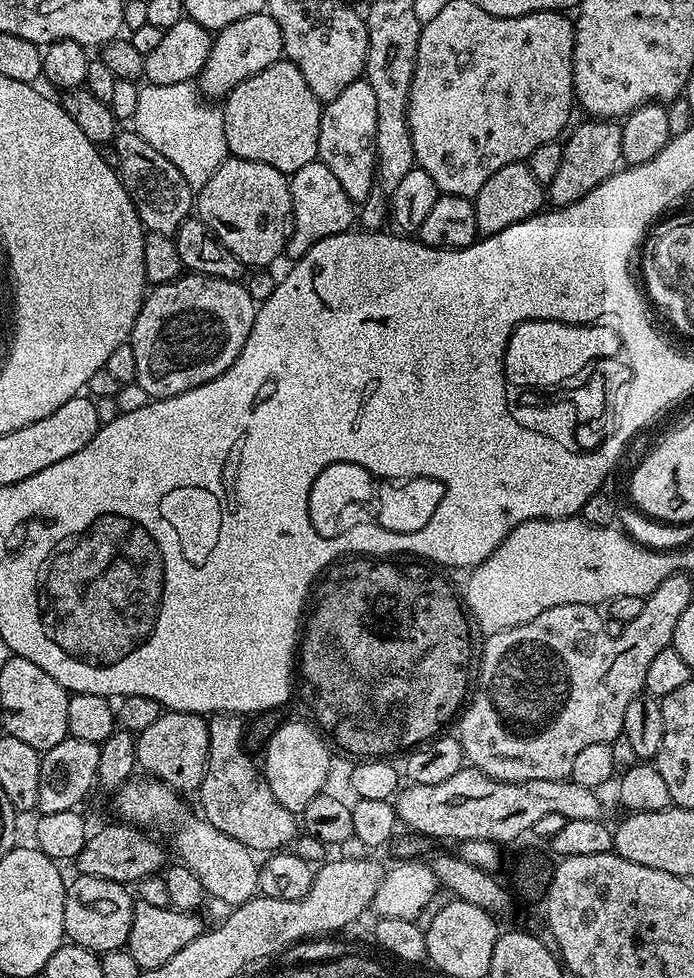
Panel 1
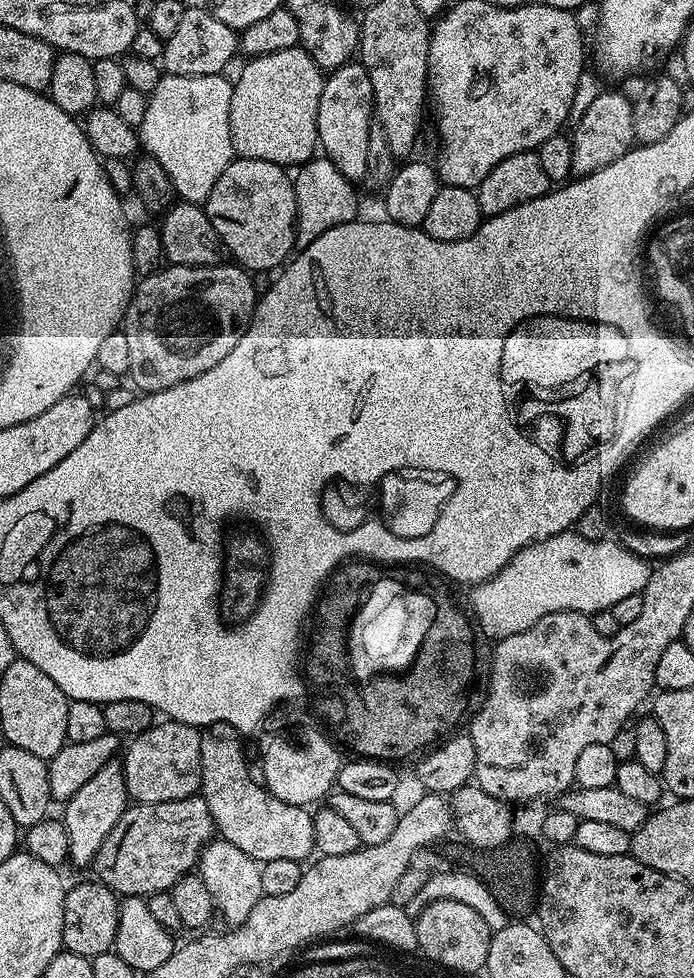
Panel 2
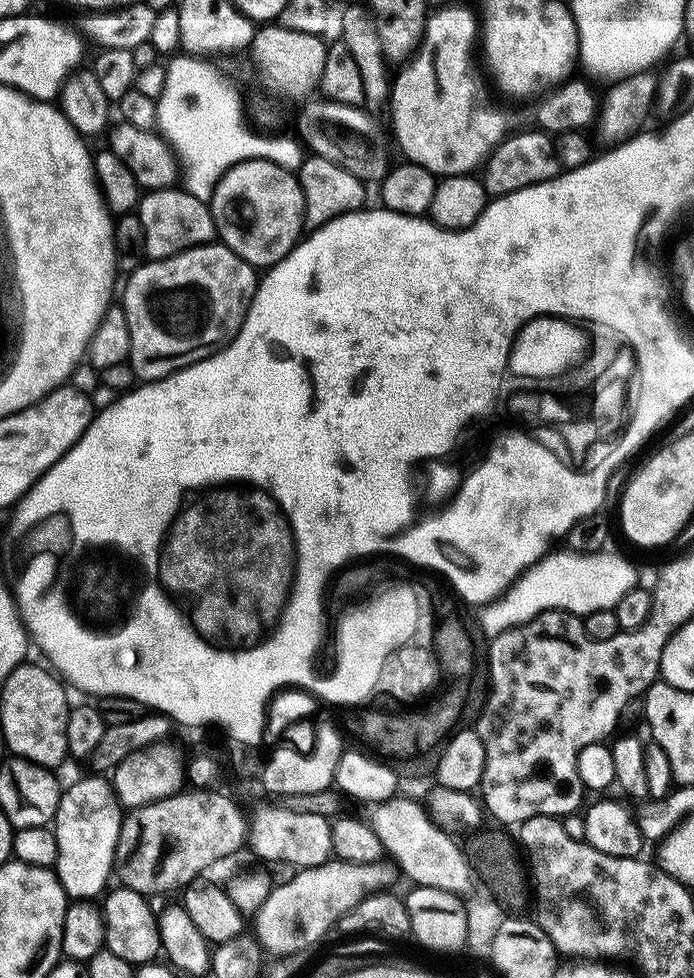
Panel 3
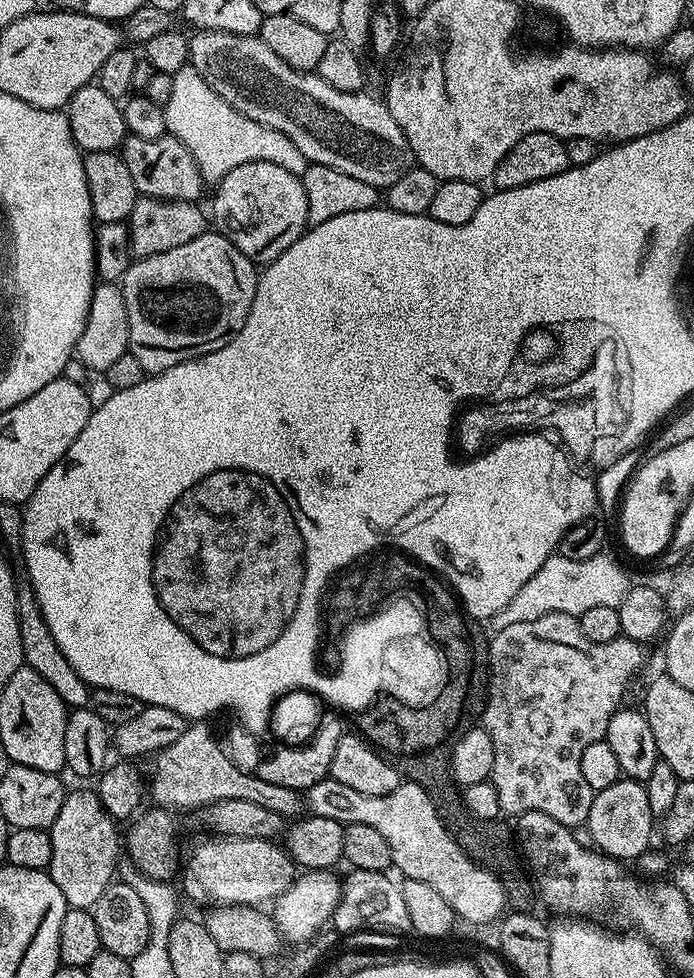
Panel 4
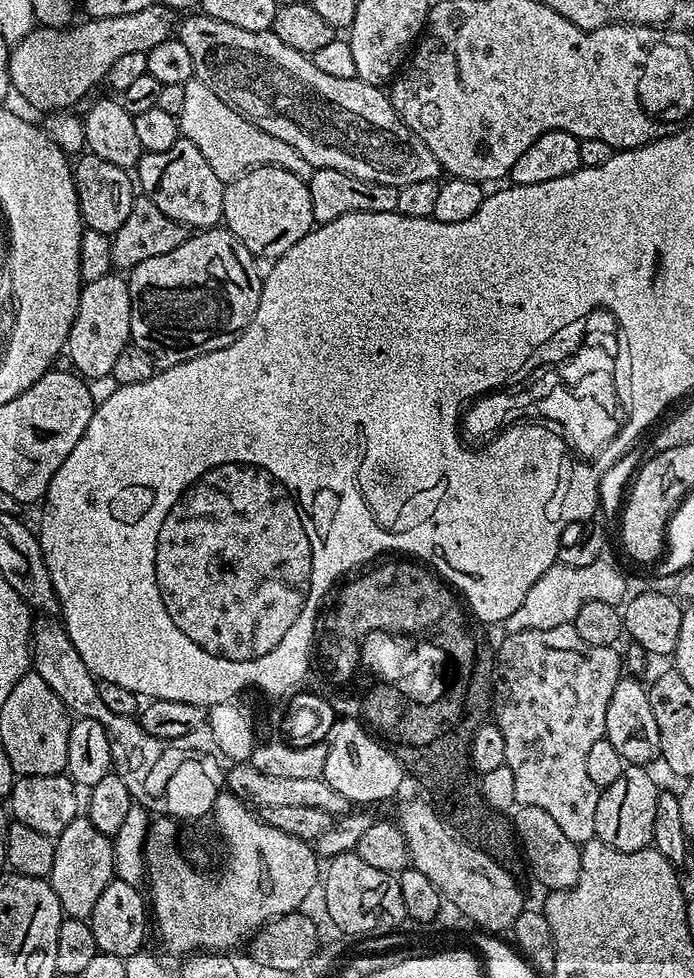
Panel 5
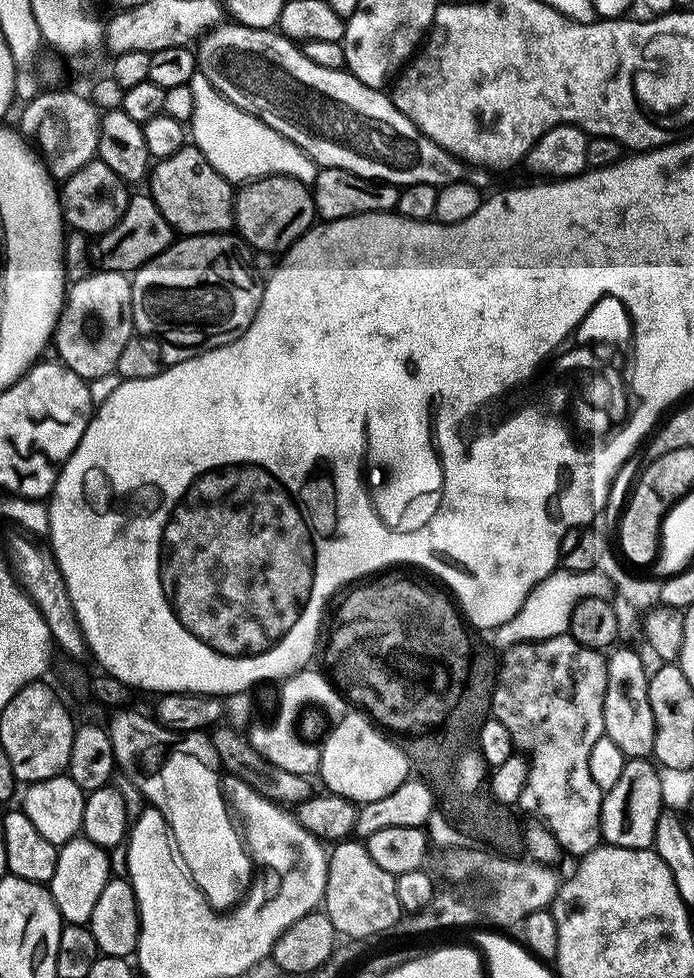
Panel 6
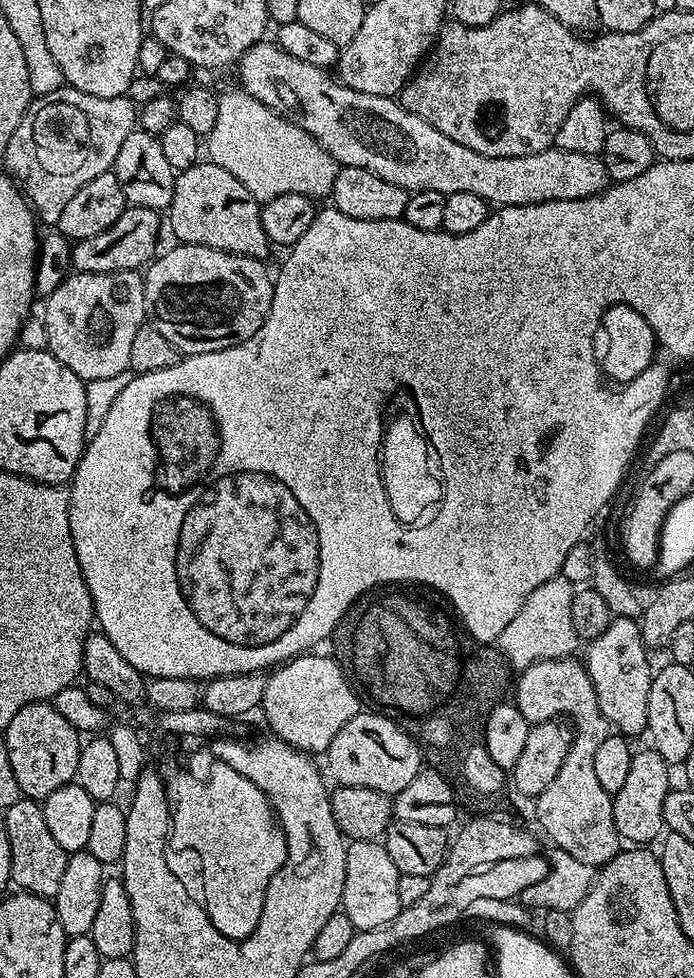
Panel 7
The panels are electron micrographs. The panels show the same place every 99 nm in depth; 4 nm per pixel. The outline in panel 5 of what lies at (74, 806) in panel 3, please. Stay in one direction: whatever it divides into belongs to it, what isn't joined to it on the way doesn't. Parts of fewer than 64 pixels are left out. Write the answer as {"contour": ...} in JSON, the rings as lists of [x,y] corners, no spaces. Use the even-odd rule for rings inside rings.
{"contour":[[[80,814],[70,822],[70,826],[66,826],[66,830],[62,830],[60,836],[55,837],[54,843],[56,849],[54,850],[54,866],[50,883],[52,889],[58,894],[61,913],[73,920],[88,920],[94,910],[94,902],[98,902],[98,894],[102,894],[102,890],[106,890],[108,883],[114,879],[112,841],[92,825],[87,815]]]}

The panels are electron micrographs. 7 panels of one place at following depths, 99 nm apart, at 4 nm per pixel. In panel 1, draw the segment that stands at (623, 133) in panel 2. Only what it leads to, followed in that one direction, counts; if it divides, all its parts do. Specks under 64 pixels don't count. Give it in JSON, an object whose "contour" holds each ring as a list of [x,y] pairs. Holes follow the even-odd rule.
{"contour":[[[588,118],[585,124],[580,124],[576,129],[573,127],[567,133],[563,141],[562,162],[558,169],[558,175],[554,182],[546,185],[546,200],[552,208],[565,208],[574,202],[581,200],[590,190],[594,190],[602,182],[606,182],[612,177],[622,164],[622,130],[620,124],[612,118]]]}

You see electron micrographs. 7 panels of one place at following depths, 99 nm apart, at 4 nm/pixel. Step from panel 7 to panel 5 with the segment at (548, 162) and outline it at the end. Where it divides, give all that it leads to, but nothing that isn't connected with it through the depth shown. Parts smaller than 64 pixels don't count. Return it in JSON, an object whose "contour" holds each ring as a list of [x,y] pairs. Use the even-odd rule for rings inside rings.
{"contour":[[[188,14],[178,24],[178,39],[194,62],[194,73],[203,79],[226,106],[251,120],[266,134],[282,138],[294,150],[306,158],[313,169],[333,168],[351,176],[370,182],[382,182],[395,188],[406,186],[406,182],[426,182],[440,180],[442,169],[438,158],[430,154],[430,146],[418,138],[400,121],[394,110],[389,93],[383,87],[370,85],[360,79],[334,78],[318,66],[305,53],[286,46],[271,30],[255,32],[242,30],[242,26],[230,26],[230,22],[218,22],[203,14]]]}

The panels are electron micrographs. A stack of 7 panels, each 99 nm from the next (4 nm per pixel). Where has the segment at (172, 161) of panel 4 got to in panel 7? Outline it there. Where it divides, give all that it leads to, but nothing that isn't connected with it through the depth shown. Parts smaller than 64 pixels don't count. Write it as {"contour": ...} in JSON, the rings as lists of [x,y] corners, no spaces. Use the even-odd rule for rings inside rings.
{"contour":[[[197,162],[188,168],[179,169],[175,173],[172,186],[172,197],[166,209],[166,224],[172,227],[175,238],[181,244],[201,244],[217,248],[223,252],[242,252],[246,256],[257,258],[267,257],[270,245],[266,238],[266,230],[262,230],[260,221],[260,204],[257,197],[253,196],[230,170],[222,170],[222,166],[211,162]]]}

